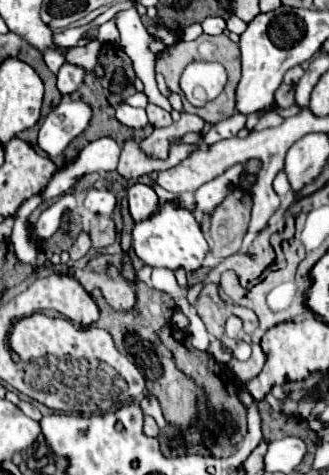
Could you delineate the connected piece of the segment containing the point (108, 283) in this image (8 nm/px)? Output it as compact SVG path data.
M71 268L67 274L71 278L77 278L77 282L81 282L81 286L87 292L99 288L107 304L115 310L131 310L137 302L135 292L127 280L113 280L107 274L97 274L97 272L79 270L79 268Z

